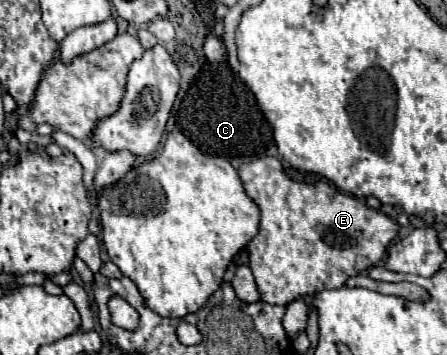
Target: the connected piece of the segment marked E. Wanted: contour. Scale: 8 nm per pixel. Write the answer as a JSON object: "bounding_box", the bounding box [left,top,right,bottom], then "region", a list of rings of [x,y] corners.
{"bounding_box":[238,157,398,305],"region":[[[262,157],[244,163],[238,169],[238,173],[246,193],[262,209],[260,231],[248,243],[248,251],[250,251],[250,269],[256,277],[256,285],[262,295],[262,301],[266,303],[288,305],[298,297],[314,295],[324,289],[340,289],[348,277],[354,277],[374,267],[374,263],[382,259],[386,247],[398,233],[398,225],[388,215],[368,207],[364,201],[348,193],[342,193],[340,189],[336,189],[326,181],[318,181],[316,185],[306,185],[288,179],[276,157]]]}

